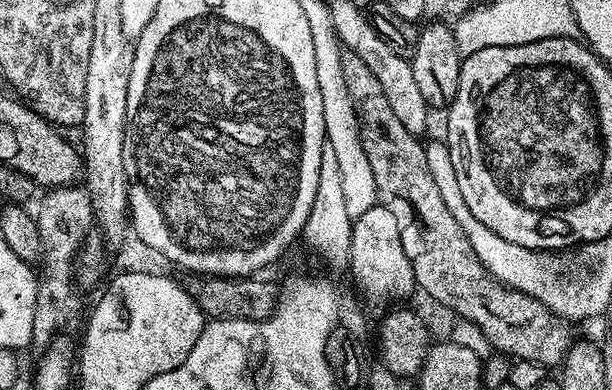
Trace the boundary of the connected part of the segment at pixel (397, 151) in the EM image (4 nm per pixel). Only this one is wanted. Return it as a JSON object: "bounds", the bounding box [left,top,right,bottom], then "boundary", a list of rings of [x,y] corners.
{"bounds":[339,51,574,367],"boundary":[[[344,51],[339,54],[339,58],[342,75],[346,79],[346,91],[350,91],[350,103],[354,103],[356,118],[360,124],[362,151],[366,151],[370,171],[374,171],[374,187],[378,187],[377,202],[388,208],[394,219],[398,219],[402,247],[406,251],[406,259],[410,259],[419,292],[429,293],[438,304],[453,309],[457,318],[478,326],[495,352],[504,353],[508,358],[518,361],[533,361],[545,367],[559,366],[574,342],[574,336],[568,330],[571,329],[569,322],[551,313],[538,299],[511,289],[493,277],[492,272],[478,259],[478,255],[474,255],[474,247],[470,247],[470,239],[466,239],[466,231],[462,231],[458,219],[450,215],[450,207],[446,207],[442,191],[438,191],[434,175],[430,175],[421,138],[406,131],[404,124],[396,118],[382,91],[382,83],[378,83],[370,67],[366,67],[366,63],[358,59],[358,55]]]}

